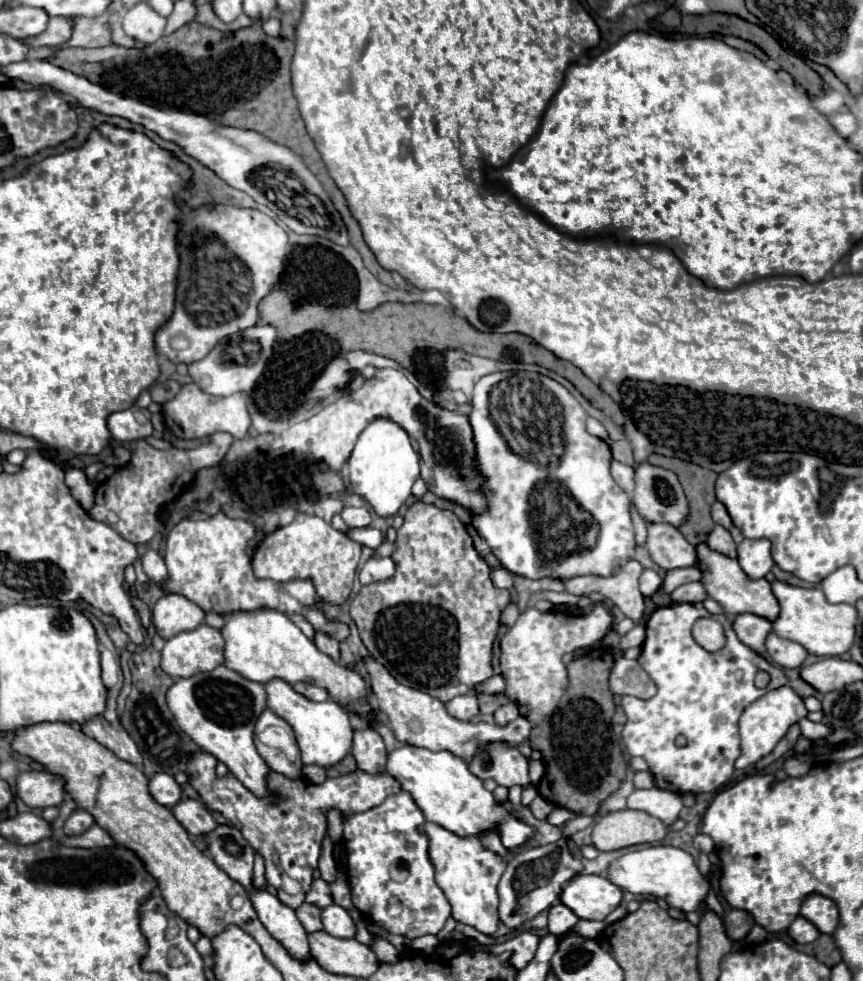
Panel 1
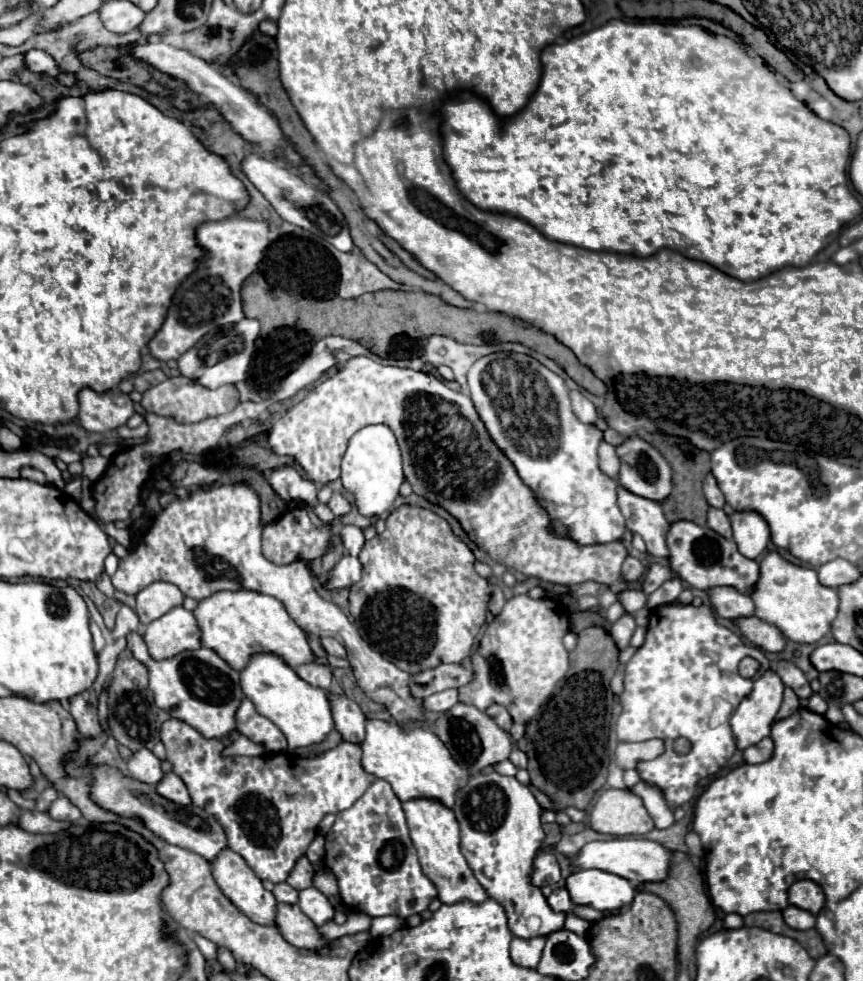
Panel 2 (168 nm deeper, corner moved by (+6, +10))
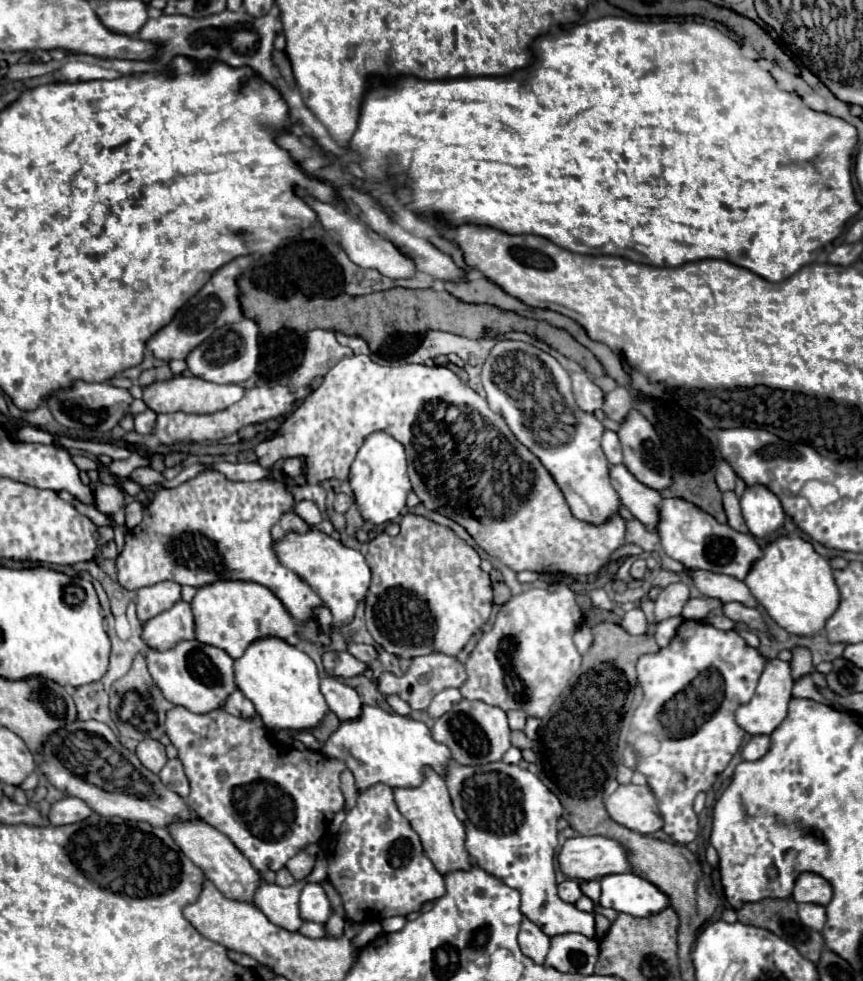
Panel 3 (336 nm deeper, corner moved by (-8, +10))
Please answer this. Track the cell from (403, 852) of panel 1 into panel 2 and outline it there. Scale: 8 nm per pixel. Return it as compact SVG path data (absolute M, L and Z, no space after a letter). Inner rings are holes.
M375 780L351 808L337 814L335 824L325 836L323 864L335 876L341 900L351 912L365 912L373 918L387 914L407 918L411 914L419 914L427 910L431 900L437 896L435 884L421 872L415 846L409 838L407 820L401 810L401 800L393 794L391 786L381 780Z

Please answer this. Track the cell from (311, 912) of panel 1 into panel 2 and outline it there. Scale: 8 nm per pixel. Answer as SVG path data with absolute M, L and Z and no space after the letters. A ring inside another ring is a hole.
M287 882L275 884L275 888L273 888L273 896L275 896L279 902L297 904L297 890L291 888L291 886L287 886Z

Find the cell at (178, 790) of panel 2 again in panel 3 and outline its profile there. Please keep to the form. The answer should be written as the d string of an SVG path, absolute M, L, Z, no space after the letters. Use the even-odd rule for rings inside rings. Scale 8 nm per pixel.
M177 758L167 762L167 766L159 772L159 778L161 778L161 782L163 782L169 790L177 792L181 798L187 798L187 794L191 792L191 786L189 786L187 776L185 776L185 772L183 772L183 764L181 764Z

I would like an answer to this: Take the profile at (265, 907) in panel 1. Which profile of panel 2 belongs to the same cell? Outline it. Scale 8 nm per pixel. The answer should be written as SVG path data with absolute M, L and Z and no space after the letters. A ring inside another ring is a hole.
M223 848L215 856L215 860L209 860L209 866L211 866L211 874L213 874L217 886L231 900L231 904L239 908L239 912L243 912L247 918L251 918L257 924L269 924L269 926L275 924L273 920L275 920L277 900L273 898L273 894L269 890L263 888L261 880L249 870L247 862L239 854L235 854L231 848Z

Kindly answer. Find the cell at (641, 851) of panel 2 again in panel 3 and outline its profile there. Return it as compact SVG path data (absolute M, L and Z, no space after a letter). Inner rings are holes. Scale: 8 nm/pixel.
M605 836L569 838L561 848L559 864L565 876L587 882L607 874L631 872L627 848Z

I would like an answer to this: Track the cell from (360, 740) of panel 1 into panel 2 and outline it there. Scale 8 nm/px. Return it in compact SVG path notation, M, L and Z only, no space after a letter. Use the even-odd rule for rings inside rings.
M327 692L331 714L333 714L333 724L339 730L339 734L353 744L359 744L361 738L365 738L365 714L361 708L347 696Z

